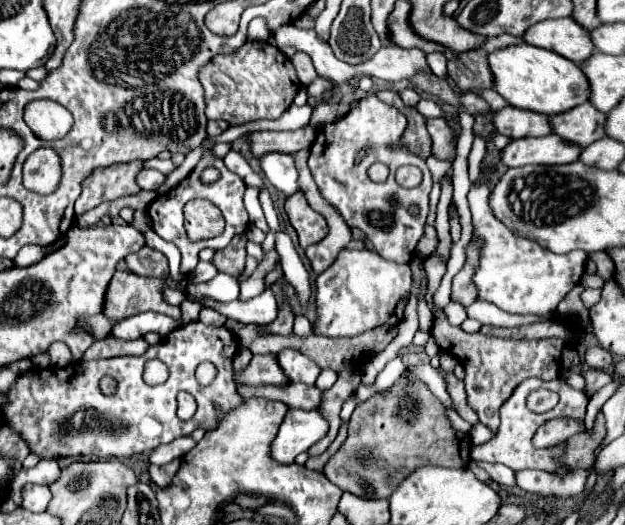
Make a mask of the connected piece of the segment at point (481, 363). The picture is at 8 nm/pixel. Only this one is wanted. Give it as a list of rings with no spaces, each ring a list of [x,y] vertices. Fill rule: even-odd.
[[[436,251],[424,261],[424,269],[428,273],[428,293],[426,293],[426,303],[434,313],[434,327],[432,327],[432,335],[438,343],[438,347],[442,351],[450,351],[466,369],[466,395],[468,395],[468,403],[470,407],[478,413],[478,419],[488,425],[492,431],[498,431],[500,425],[500,407],[502,403],[512,395],[512,391],[518,387],[518,383],[522,383],[528,377],[538,377],[538,379],[554,379],[558,377],[560,369],[562,369],[562,349],[564,349],[564,341],[560,337],[550,337],[550,339],[532,339],[532,341],[512,341],[512,339],[498,339],[498,337],[486,337],[482,333],[466,333],[460,327],[454,327],[448,323],[444,311],[438,311],[434,307],[434,293],[446,273],[446,261],[440,259],[436,255]],[[554,349],[556,349],[556,357],[554,357]],[[548,363],[550,363],[550,371],[548,371]]]

